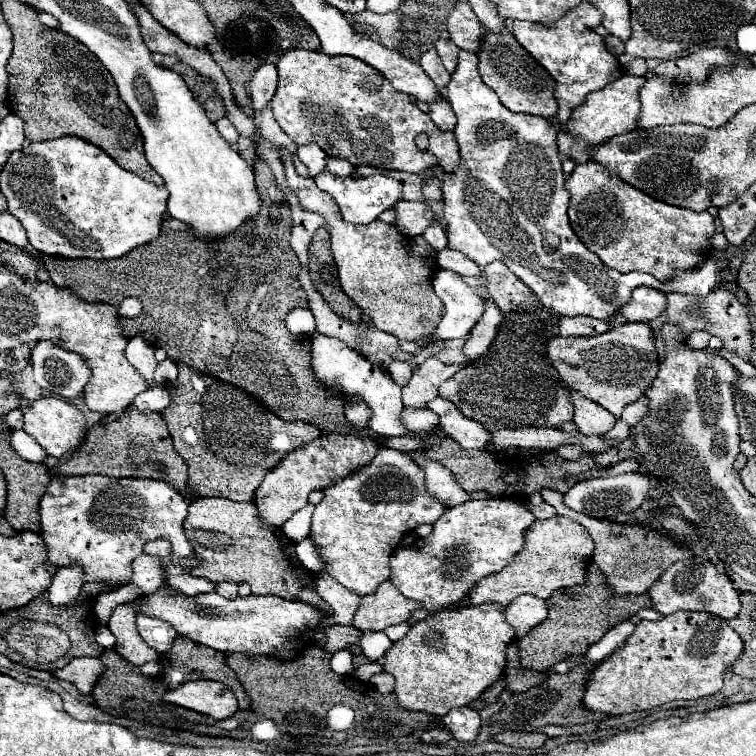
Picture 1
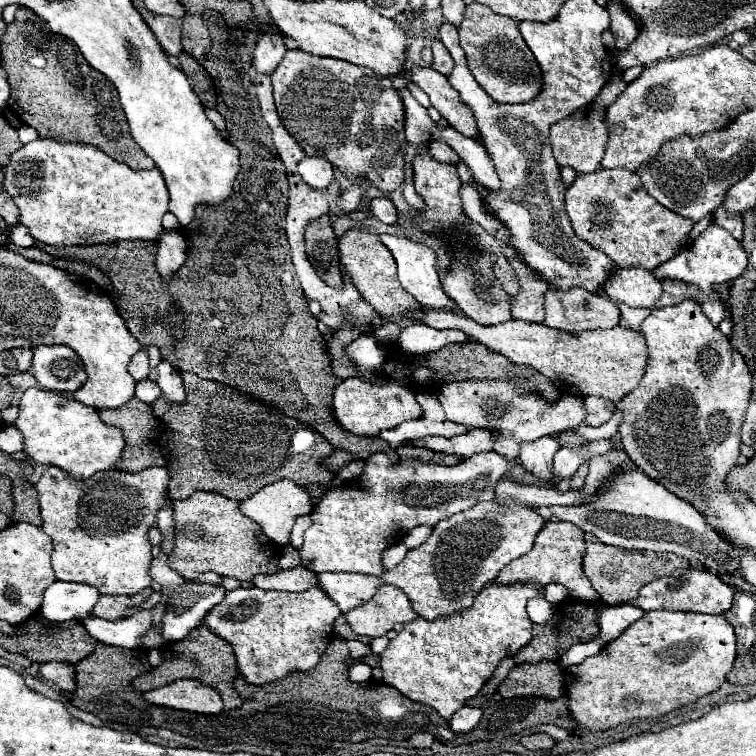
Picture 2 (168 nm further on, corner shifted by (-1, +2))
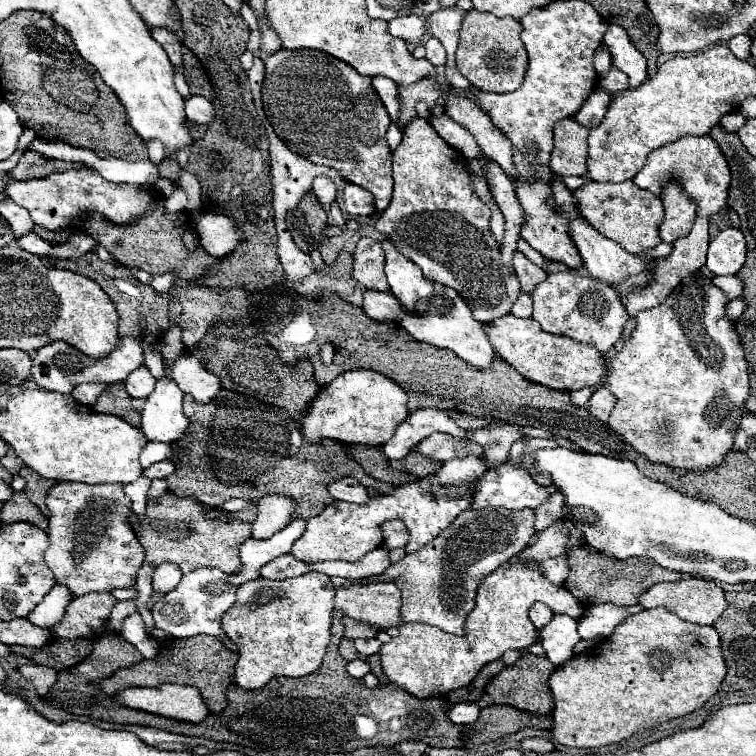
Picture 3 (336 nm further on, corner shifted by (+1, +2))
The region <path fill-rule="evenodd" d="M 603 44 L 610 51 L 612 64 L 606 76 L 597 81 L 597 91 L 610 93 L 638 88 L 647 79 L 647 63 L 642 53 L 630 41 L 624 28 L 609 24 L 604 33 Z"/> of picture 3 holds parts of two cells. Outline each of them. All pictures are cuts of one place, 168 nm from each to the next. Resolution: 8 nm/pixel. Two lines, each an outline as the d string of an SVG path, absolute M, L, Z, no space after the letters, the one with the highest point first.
M609 24L603 44L610 51L612 65L628 75L628 89L638 88L647 79L647 63L642 53L630 41L624 28Z
M611 64L606 76L597 81L596 89L614 96L628 89L628 75Z

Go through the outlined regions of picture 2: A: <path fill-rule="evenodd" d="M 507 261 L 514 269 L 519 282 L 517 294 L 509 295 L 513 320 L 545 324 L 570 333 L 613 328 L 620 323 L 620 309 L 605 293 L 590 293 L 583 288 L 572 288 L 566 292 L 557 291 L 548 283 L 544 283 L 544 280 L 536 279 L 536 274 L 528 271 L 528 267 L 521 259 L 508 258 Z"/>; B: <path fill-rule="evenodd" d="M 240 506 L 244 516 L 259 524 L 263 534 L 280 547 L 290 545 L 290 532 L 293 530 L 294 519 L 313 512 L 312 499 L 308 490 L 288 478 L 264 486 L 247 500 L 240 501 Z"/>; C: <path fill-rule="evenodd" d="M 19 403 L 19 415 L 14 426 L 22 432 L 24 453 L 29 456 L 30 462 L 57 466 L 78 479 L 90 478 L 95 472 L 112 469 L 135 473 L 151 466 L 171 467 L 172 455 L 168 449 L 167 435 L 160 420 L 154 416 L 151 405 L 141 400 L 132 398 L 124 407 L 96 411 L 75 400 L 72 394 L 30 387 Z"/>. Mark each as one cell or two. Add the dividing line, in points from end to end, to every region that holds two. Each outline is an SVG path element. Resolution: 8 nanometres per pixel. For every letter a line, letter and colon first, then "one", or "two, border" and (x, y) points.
A: two, border (550, 286), (544, 295), (545, 323)
B: one
C: two, border (98, 411), (99, 419), (116, 427), (124, 440), (115, 468)

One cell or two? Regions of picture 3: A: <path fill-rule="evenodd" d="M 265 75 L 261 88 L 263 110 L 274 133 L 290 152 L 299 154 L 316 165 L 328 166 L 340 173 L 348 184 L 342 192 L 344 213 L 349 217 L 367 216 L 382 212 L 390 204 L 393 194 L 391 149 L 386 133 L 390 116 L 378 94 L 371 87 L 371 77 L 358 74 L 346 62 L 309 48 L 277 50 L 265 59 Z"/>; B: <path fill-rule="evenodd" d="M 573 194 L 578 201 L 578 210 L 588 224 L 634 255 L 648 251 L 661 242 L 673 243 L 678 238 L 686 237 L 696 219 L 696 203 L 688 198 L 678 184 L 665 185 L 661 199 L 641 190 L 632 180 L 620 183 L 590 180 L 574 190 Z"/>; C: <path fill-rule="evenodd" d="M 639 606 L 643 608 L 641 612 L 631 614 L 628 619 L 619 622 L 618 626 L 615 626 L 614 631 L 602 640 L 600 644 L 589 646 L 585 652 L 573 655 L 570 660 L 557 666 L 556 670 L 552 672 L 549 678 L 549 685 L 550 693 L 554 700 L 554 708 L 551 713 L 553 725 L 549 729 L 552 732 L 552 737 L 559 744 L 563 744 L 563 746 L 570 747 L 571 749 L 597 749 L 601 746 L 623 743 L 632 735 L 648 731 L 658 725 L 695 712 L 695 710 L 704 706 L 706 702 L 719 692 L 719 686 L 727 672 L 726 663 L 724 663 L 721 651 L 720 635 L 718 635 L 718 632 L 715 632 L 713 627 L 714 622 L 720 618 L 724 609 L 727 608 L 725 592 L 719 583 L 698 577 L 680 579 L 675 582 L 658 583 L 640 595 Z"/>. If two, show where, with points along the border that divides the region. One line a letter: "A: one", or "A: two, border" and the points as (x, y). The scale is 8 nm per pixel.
A: two, border (348, 183), (360, 185), (372, 196), (375, 211)
B: two, border (661, 199), (664, 210), (663, 217), (657, 226), (658, 238), (661, 241)
C: two, border (643, 609), (662, 606), (681, 619), (712, 626)

